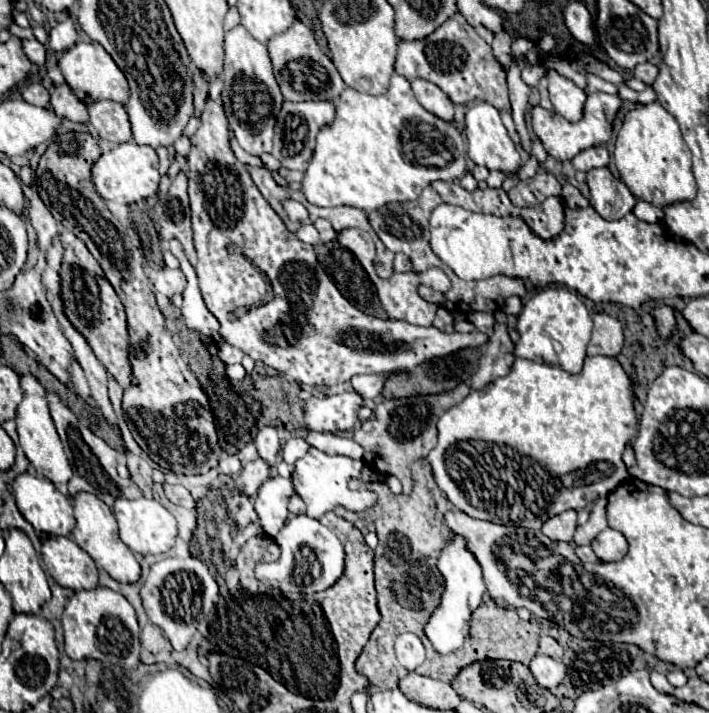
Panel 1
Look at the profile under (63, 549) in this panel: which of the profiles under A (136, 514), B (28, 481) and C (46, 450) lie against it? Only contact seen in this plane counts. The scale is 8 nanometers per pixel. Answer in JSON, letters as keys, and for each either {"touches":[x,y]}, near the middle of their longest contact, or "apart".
{"A":"apart","B":{"touches":[58,535]},"C":"apart"}

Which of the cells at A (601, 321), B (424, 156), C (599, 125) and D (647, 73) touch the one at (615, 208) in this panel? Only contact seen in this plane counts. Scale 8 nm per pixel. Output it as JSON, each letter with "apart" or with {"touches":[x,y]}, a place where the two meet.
{"A":"apart","B":"apart","C":"apart","D":"apart"}

